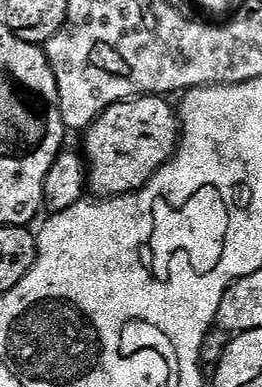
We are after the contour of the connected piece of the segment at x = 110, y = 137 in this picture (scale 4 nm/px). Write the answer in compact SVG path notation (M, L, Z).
M140 96L125 102L114 102L96 122L85 131L82 153L87 167L87 186L96 199L117 198L120 194L131 194L140 190L173 157L179 145L181 127L174 105L170 106L163 96Z

